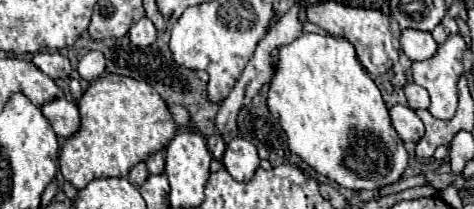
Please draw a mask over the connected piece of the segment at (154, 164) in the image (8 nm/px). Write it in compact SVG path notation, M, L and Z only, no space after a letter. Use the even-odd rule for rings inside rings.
M164 150L154 152L154 154L146 160L146 166L148 166L150 174L162 174L162 172L164 172Z

